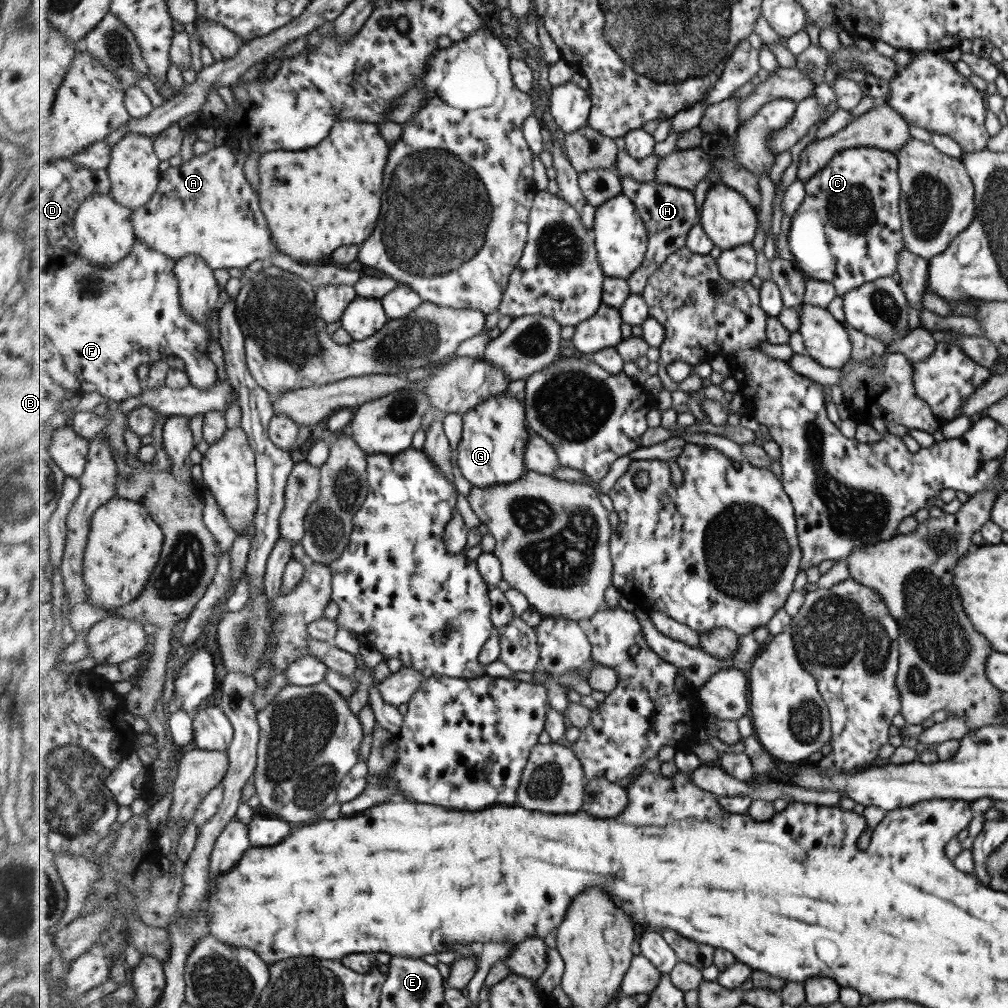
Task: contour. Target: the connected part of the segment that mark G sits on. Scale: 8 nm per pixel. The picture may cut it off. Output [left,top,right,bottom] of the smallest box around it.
[458,393,530,488]

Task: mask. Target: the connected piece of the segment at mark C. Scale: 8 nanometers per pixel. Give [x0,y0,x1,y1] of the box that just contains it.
[787,146,904,296]

